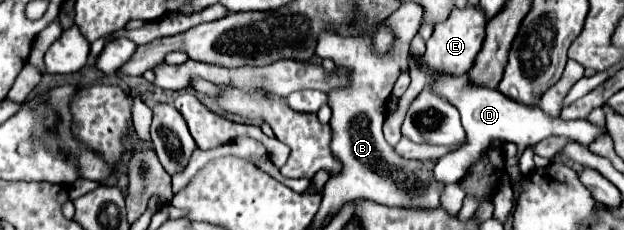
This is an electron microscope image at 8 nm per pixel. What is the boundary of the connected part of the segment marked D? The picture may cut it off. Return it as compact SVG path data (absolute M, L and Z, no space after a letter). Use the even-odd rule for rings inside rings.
M432 76L432 90L440 96L444 96L450 104L454 104L460 110L462 116L462 126L466 130L466 138L468 144L462 146L460 150L440 158L434 166L434 176L438 176L438 180L442 180L442 184L452 184L462 180L462 176L468 172L468 168L490 148L492 140L506 140L506 142L514 142L518 146L516 157L506 157L504 169L508 169L514 164L518 164L522 150L530 144L536 144L548 136L568 136L572 140L576 140L582 146L588 146L590 142L594 142L600 134L602 128L590 124L588 120L560 120L560 118L550 118L548 114L544 114L540 108L536 106L522 106L514 100L510 100L508 96L504 96L498 90L490 90L484 86L476 86L470 84L468 76Z

